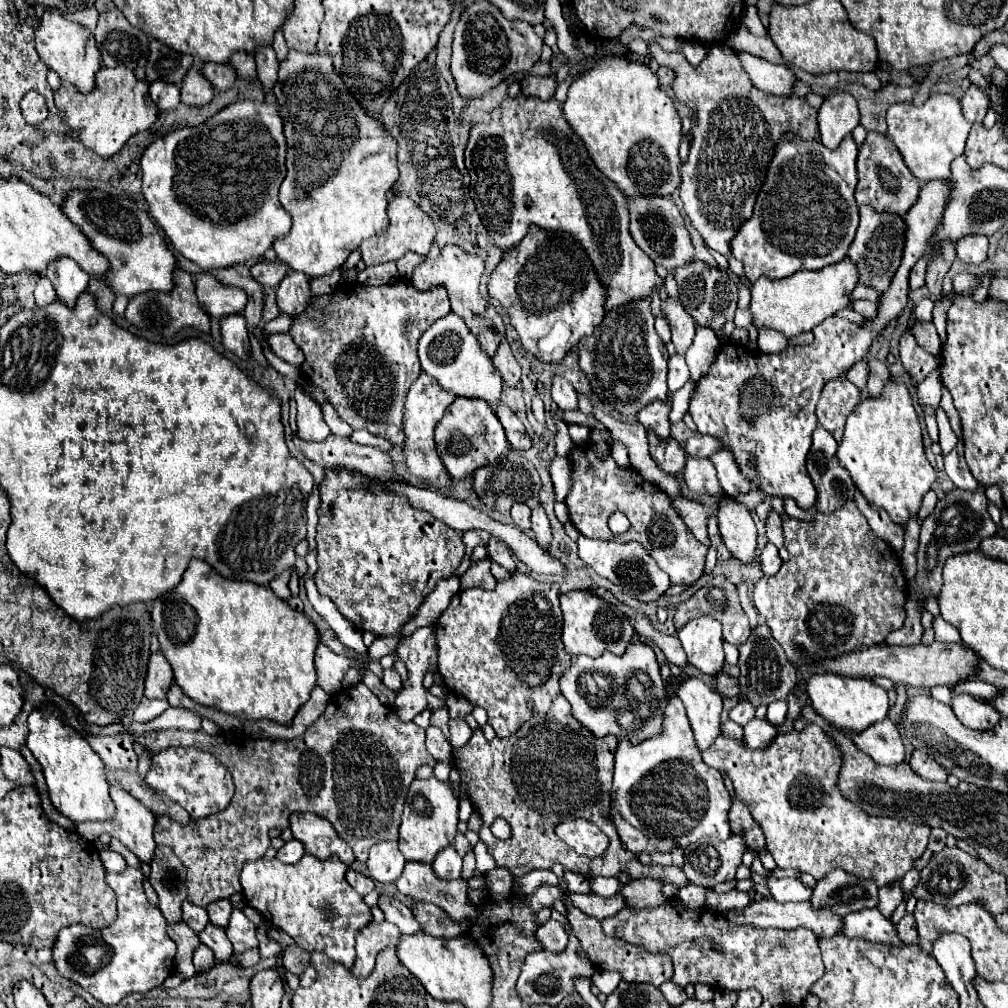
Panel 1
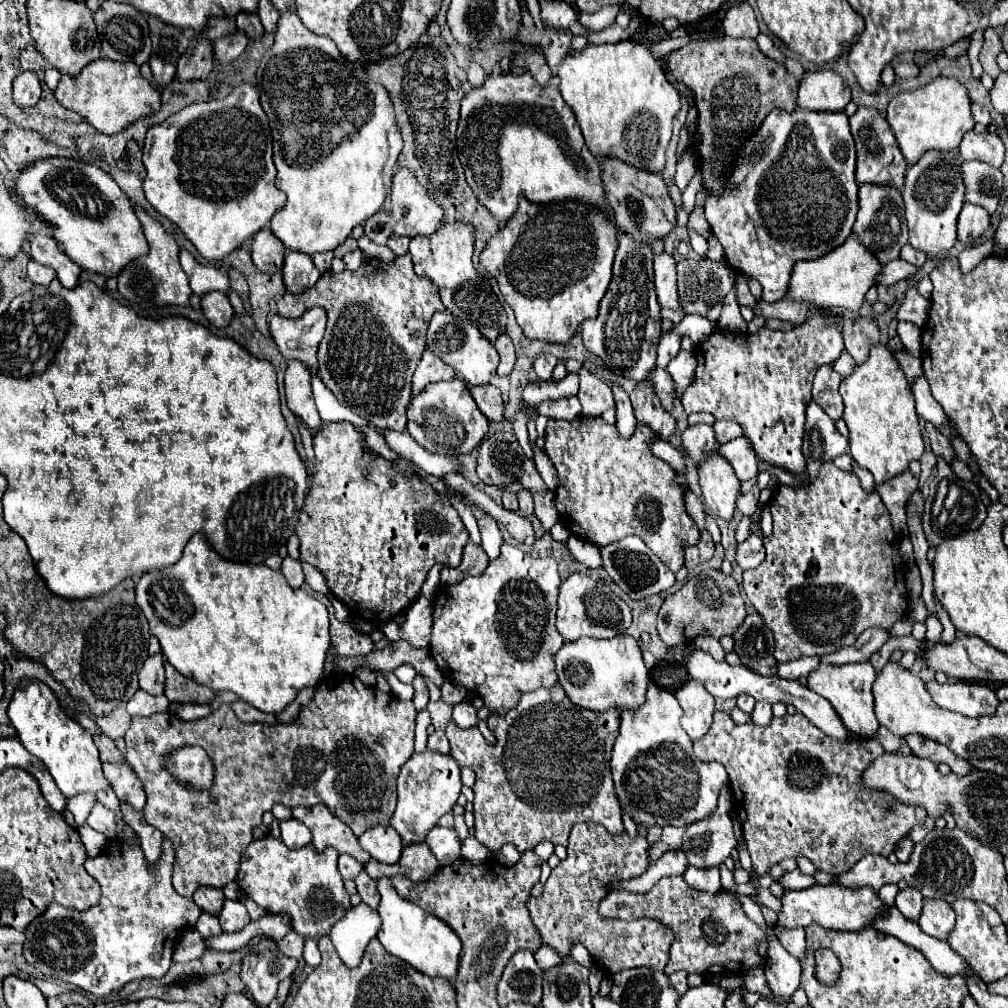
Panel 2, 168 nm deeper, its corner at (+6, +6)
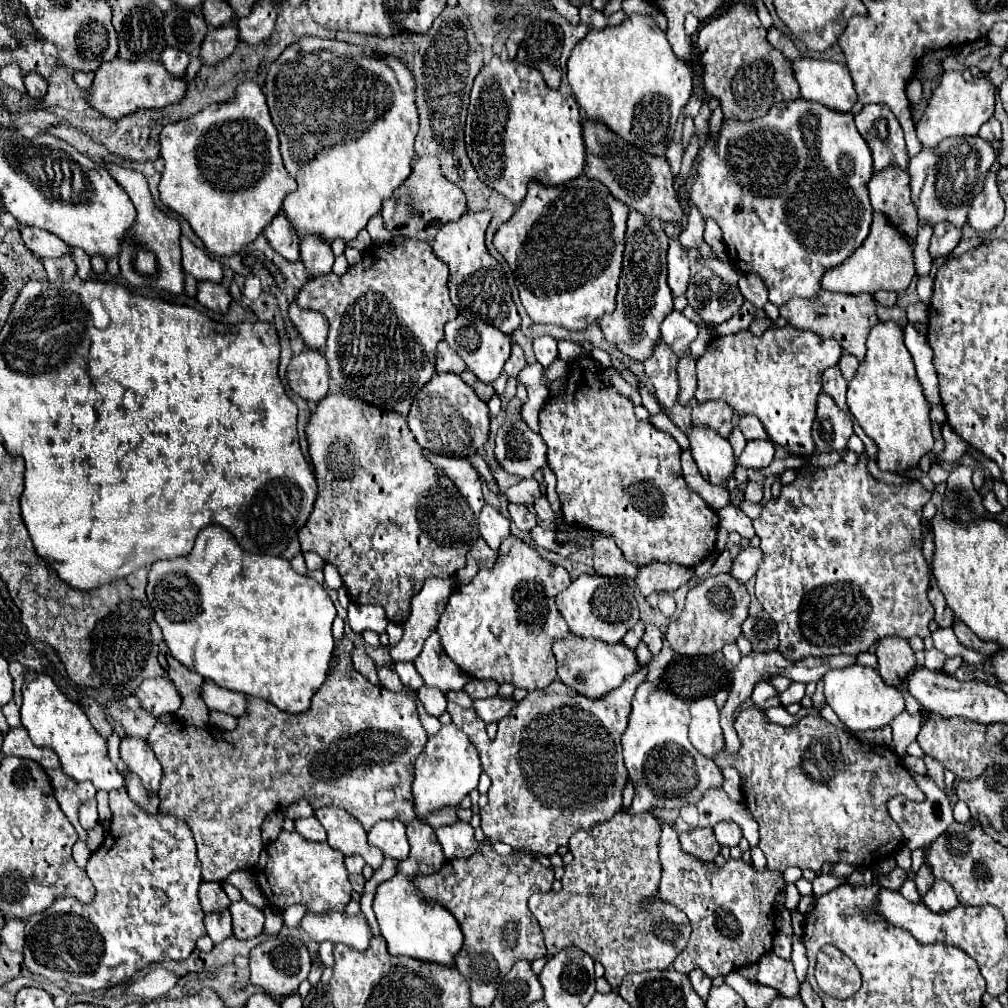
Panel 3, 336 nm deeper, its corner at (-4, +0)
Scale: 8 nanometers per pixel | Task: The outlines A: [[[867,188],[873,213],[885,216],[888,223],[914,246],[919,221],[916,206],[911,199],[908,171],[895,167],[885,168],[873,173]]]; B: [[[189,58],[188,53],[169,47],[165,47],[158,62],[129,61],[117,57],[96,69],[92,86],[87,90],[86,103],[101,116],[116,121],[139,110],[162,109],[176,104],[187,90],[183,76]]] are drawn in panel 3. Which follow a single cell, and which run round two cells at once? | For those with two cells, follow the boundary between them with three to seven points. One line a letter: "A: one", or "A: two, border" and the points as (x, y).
A: one
B: two, border (161, 61), (160, 63), (171, 75), (182, 77)

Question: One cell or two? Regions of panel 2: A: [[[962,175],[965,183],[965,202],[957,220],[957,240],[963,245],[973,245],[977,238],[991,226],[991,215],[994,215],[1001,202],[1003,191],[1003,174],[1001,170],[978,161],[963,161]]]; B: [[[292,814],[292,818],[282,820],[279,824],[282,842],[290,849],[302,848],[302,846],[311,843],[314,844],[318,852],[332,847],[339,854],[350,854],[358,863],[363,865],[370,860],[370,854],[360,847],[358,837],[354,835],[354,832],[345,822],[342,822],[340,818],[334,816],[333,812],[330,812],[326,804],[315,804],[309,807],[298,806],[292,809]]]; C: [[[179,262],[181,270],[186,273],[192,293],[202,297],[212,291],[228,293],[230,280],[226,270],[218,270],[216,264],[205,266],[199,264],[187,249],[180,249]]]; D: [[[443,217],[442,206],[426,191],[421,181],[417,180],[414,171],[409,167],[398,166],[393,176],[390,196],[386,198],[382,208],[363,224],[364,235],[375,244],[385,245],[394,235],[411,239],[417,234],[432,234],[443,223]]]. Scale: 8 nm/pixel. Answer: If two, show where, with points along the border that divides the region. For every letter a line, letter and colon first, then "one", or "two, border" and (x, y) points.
A: two, border (965, 202), (981, 205), (991, 214)
B: two, border (293, 817), (299, 819), (309, 830), (311, 842)
C: one
D: one

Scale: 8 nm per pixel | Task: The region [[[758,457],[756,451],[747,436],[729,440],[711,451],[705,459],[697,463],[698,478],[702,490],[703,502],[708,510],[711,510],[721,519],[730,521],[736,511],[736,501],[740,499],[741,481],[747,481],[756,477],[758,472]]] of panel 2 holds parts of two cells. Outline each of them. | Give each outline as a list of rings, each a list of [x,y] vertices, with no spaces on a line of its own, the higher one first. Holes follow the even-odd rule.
[[[747,436],[729,440],[717,447],[718,452],[730,462],[738,481],[747,481],[756,477],[758,457]]]
[[[715,449],[697,463],[697,468],[707,509],[721,519],[730,521],[736,511],[736,501],[741,495],[741,481],[738,481],[730,462]]]

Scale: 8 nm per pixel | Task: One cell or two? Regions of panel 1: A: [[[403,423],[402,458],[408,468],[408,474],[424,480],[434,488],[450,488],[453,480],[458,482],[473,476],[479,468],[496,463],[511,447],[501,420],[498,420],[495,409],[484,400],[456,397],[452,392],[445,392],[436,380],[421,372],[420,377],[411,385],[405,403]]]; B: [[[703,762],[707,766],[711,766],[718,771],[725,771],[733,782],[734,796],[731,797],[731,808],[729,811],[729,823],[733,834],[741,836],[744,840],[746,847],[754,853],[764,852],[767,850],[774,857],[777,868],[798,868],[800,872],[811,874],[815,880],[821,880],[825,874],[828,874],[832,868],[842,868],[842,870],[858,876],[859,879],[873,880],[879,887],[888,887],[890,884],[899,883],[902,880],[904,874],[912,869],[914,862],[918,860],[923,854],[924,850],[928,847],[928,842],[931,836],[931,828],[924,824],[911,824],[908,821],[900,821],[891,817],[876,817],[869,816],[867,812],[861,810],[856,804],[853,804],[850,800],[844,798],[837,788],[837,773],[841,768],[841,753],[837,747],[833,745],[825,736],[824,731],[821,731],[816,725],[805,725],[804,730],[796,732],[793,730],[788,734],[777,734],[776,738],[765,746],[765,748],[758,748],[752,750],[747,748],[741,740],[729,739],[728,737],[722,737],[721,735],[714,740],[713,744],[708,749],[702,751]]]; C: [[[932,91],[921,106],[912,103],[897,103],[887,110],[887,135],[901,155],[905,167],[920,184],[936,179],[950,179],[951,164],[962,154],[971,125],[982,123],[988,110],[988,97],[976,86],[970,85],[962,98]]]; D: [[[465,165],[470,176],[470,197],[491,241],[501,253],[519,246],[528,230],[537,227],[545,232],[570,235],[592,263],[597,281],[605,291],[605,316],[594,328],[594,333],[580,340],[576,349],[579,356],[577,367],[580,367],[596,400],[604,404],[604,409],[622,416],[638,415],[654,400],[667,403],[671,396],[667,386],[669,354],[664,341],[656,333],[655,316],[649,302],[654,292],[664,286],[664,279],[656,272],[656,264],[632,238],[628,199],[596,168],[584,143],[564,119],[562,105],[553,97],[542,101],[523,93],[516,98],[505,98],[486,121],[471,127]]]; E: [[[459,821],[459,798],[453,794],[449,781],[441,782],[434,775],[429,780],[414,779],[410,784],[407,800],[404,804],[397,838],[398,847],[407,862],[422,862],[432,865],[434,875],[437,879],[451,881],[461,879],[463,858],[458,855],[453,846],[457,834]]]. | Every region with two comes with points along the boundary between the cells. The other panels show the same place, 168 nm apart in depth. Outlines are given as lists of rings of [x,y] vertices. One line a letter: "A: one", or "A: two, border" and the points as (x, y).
A: two, border (456, 397), (435, 426), (433, 432), (433, 440), (441, 462), (453, 479)
B: two, border (734, 796), (737, 796), (747, 806), (751, 817), (761, 829), (765, 838), (766, 849)
C: two, border (959, 99), (961, 114), (970, 125)
D: two, border (648, 301), (637, 301), (633, 304), (621, 306), (616, 310), (605, 312)
E: two, border (452, 845), (448, 845), (433, 860), (432, 864)

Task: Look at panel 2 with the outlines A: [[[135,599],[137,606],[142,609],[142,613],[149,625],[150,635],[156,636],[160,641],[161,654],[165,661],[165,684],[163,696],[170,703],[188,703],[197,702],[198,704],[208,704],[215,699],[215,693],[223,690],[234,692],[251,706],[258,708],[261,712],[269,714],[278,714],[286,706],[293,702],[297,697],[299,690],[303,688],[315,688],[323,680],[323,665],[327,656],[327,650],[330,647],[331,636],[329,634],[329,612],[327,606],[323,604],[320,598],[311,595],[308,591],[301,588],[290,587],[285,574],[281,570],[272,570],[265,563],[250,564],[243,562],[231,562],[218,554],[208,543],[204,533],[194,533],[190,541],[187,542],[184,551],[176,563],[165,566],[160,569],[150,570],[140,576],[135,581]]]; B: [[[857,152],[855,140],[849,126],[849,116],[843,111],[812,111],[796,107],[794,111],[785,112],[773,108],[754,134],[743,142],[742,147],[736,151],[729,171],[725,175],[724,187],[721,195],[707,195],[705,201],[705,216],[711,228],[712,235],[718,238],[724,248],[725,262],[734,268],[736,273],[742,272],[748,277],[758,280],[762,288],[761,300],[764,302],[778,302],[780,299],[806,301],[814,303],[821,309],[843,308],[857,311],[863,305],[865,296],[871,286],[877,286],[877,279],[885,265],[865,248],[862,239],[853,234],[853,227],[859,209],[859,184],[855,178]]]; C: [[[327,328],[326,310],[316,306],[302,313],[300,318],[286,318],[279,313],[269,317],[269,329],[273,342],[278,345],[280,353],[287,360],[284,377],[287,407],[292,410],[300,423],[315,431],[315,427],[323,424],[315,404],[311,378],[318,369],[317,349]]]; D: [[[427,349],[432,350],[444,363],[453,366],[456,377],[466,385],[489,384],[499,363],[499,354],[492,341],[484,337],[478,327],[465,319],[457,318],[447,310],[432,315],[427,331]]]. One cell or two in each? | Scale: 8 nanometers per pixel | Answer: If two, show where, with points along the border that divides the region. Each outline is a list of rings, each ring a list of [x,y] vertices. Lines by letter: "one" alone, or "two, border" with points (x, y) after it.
A: two, border (165, 661), (171, 663), (182, 674), (207, 685), (215, 692)
B: two, border (852, 234), (829, 252), (817, 258), (799, 261), (792, 268), (785, 298)
C: two, border (287, 361), (289, 359), (302, 361), (313, 372)
D: one

